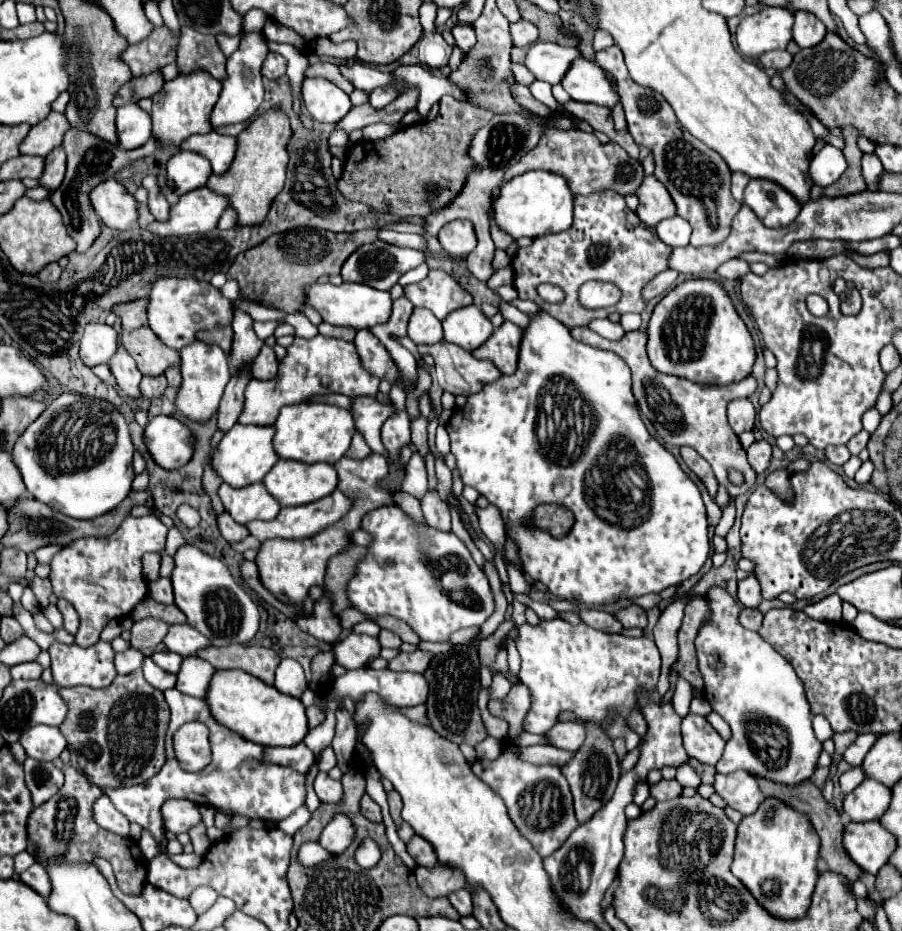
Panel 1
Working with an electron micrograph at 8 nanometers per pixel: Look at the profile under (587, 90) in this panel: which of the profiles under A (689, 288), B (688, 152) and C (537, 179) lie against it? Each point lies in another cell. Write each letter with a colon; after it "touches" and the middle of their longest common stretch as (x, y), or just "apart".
A: apart
B: touches (601, 67)
C: apart

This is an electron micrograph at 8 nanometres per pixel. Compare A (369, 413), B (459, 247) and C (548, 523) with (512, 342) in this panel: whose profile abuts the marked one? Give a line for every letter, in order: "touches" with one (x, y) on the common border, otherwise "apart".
A: apart
B: apart
C: apart

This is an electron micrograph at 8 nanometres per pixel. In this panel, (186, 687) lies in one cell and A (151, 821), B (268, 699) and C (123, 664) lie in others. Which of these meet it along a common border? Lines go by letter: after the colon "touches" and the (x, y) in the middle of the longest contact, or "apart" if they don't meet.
A: touches (187, 694)
B: touches (208, 684)
C: apart

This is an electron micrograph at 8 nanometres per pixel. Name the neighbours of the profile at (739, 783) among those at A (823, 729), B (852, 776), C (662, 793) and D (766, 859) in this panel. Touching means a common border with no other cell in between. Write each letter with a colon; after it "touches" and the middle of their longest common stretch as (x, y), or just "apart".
A: apart
B: apart
C: apart
D: touches (756, 808)

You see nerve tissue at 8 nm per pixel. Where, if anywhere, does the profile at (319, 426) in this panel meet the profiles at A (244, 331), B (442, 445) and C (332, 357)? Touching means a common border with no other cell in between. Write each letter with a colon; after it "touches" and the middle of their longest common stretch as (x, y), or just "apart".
A: apart
B: apart
C: touches (287, 405)

